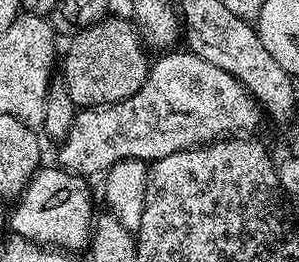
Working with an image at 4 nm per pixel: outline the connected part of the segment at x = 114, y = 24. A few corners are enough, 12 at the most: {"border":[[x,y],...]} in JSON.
{"border":[[129,18],[69,40],[60,75],[75,108],[144,85],[147,48]]}

